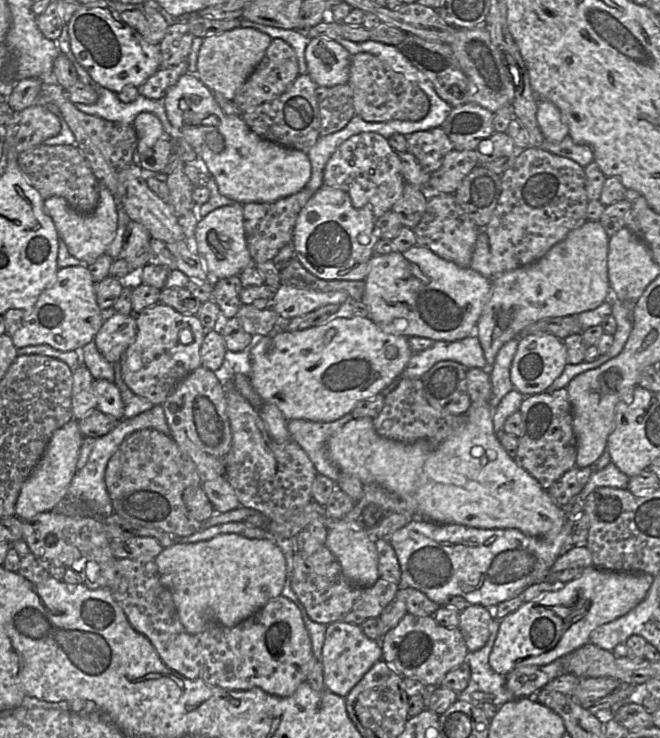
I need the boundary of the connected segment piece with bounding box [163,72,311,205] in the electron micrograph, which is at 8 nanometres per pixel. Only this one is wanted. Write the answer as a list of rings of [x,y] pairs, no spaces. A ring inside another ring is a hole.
[[[187,72],[181,76],[177,83],[168,89],[163,99],[169,122],[204,162],[223,196],[243,205],[251,202],[270,203],[301,191],[310,180],[311,164],[307,154],[259,137],[241,116],[226,115],[216,102],[212,91],[195,75]],[[213,131],[219,132],[224,138],[225,148],[221,153],[214,153],[206,144],[206,135]]]

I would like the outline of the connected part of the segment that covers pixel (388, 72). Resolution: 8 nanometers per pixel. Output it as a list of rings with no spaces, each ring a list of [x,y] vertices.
[[[360,52],[352,56],[347,83],[352,90],[355,114],[367,122],[419,121],[429,112],[426,93],[371,53]]]

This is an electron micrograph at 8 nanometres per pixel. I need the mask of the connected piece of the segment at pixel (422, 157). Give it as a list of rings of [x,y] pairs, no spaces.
[[[442,127],[416,131],[405,137],[407,152],[417,159],[427,173],[439,169],[446,154],[453,149],[453,145]]]

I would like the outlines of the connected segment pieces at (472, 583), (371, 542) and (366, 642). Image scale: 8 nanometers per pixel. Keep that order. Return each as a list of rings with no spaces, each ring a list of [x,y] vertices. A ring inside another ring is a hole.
[[[415,518],[386,538],[393,547],[401,570],[399,588],[414,588],[441,605],[452,596],[462,596],[471,605],[496,607],[521,593],[526,587],[544,581],[556,559],[571,545],[571,522],[554,538],[529,536],[514,528],[474,528],[460,524],[436,523]]]
[[[338,520],[333,526],[330,526],[327,532],[325,546],[334,554],[340,563],[345,577],[354,585],[360,587],[369,587],[375,584],[380,578],[378,571],[378,553],[375,546],[375,540],[380,538],[372,538],[363,531],[355,523],[346,523]]]
[[[332,622],[327,625],[321,658],[327,690],[345,698],[365,673],[381,659],[380,641],[369,639],[360,626],[346,622]]]

